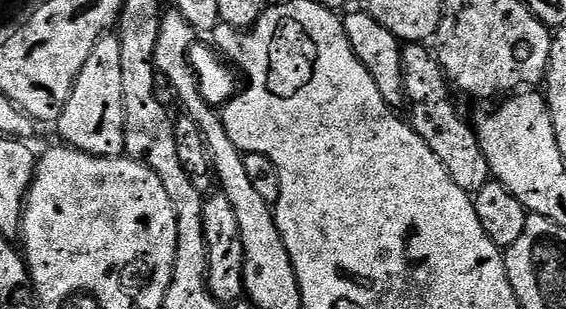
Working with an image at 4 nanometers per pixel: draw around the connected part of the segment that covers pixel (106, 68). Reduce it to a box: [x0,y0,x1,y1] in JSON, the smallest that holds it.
[55,33,125,159]

